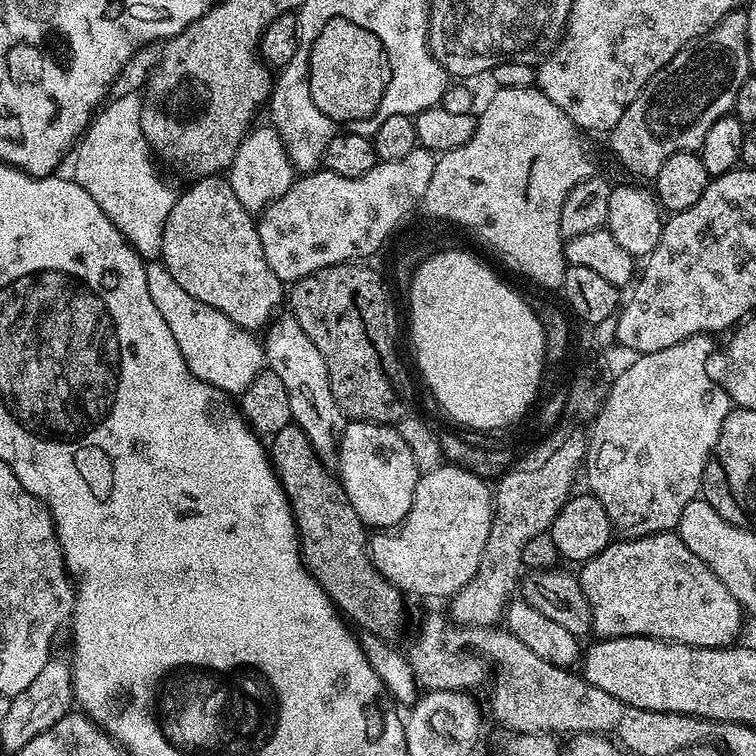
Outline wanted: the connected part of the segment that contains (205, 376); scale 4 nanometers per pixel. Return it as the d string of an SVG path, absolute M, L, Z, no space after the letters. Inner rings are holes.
M152 262L146 267L146 290L154 301L156 312L162 314L164 327L170 330L172 342L178 346L180 358L199 380L212 385L221 393L239 394L254 382L259 372L265 371L264 346L247 328L240 328L226 314L190 298L178 282L167 272L163 263Z

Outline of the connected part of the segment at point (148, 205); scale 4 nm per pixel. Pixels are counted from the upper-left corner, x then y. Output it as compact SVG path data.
M128 92L117 100L111 100L97 111L75 145L74 179L86 194L90 194L90 198L94 198L94 202L98 202L98 206L102 206L106 218L118 226L122 235L132 243L134 251L145 261L152 262L160 256L166 218L170 218L178 192L160 177L152 147L142 134L141 97Z

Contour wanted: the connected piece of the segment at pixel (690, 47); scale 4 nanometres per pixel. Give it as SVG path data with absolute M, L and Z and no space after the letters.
M744 10L728 12L713 26L709 32L696 40L691 40L685 48L680 48L664 68L660 68L646 82L646 86L626 106L622 118L613 126L610 133L612 152L636 176L654 178L658 170L662 170L662 162L670 158L670 154L691 152L699 149L706 138L706 130L718 122L718 118L729 115L734 106L734 98L738 98L738 90L742 82L750 78L750 58L748 57L748 13Z

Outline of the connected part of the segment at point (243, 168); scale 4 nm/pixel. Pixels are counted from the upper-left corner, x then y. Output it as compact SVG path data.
M256 126L249 131L234 154L226 178L232 183L234 194L238 194L238 202L242 202L242 206L246 206L246 210L253 214L263 212L268 205L282 198L286 190L290 190L294 169L284 149L282 138L276 133L275 128Z

